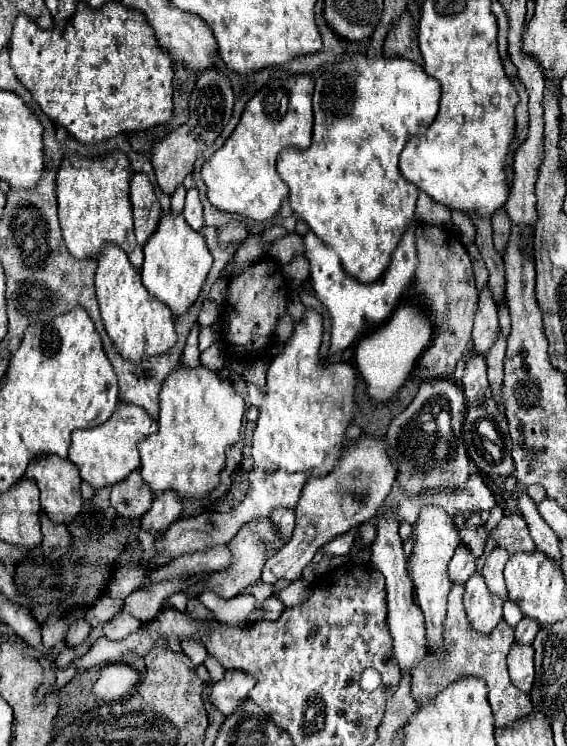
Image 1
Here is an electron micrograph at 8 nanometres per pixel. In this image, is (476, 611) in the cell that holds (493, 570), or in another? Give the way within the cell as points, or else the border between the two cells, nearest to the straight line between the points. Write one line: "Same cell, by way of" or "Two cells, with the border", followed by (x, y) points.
Two cells, with the border (481, 575), (483, 575), (484, 583), (487, 585), (488, 591), (491, 591), (492, 595), (497, 595), (504, 603)

